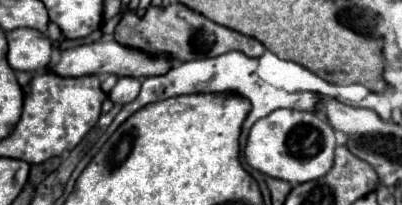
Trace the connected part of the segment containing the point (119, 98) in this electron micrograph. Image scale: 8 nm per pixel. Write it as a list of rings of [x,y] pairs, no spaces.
[[[119,78],[119,82],[109,92],[109,98],[115,104],[129,104],[139,94],[139,88],[141,88],[141,82],[137,78]]]

